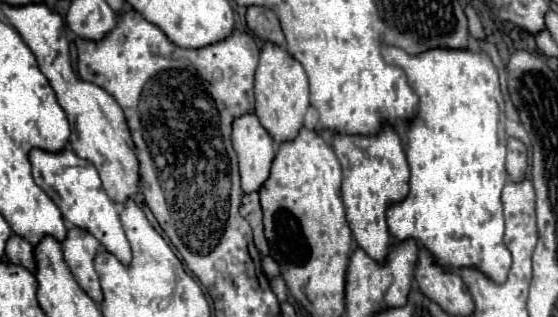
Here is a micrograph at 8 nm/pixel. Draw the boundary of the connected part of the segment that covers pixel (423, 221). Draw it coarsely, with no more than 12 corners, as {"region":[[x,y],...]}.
{"region":[[384,46],[420,98],[388,208],[442,268],[504,284],[504,98],[490,58]]}

